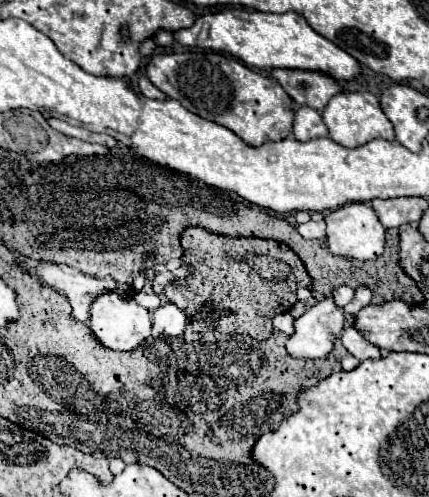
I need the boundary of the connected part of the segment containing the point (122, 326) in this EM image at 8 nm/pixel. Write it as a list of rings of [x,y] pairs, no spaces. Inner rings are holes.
[[[105,292],[95,298],[89,310],[89,330],[103,346],[111,350],[133,350],[151,334],[151,314],[139,306],[131,296],[119,296],[117,292]]]

